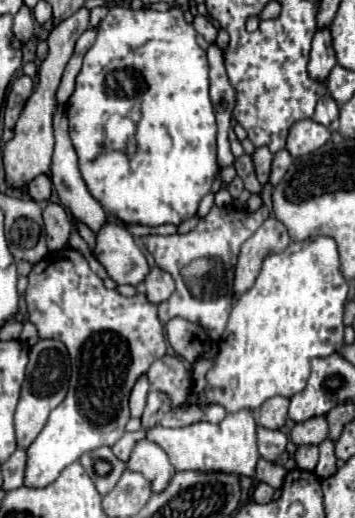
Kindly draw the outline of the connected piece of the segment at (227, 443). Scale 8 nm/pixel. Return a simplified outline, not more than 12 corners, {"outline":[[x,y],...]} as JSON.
{"outline":[[252,412],[220,424],[156,426],[176,472],[254,476]]}

